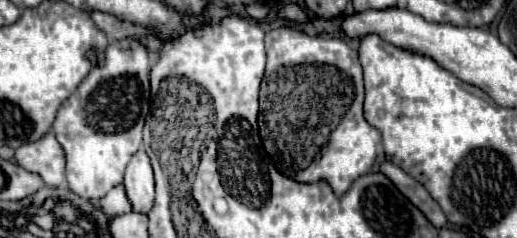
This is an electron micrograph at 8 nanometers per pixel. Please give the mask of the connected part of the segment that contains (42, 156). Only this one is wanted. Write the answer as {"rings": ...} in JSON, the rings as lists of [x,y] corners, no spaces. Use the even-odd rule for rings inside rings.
{"rings":[[[46,133],[34,143],[18,147],[16,163],[22,169],[40,175],[50,187],[56,187],[64,181],[64,151],[52,133]]]}

